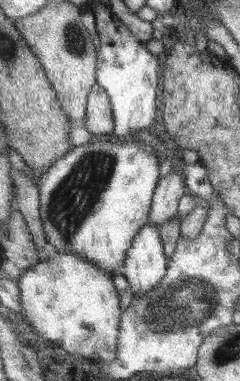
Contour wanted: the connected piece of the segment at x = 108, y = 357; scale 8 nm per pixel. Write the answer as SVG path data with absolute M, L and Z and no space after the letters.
M53 253L17 279L25 305L25 319L35 329L41 345L59 343L81 363L117 361L121 337L121 299L113 285L113 273L103 271L89 259L71 253Z

